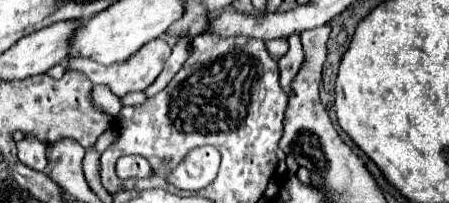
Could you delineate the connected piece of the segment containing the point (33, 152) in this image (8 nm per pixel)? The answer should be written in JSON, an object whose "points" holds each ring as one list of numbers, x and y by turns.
{"points":[[26,134,20,142,18,142,18,158,34,168,34,170,44,170,48,160,46,160,46,144,40,142,36,136]]}

